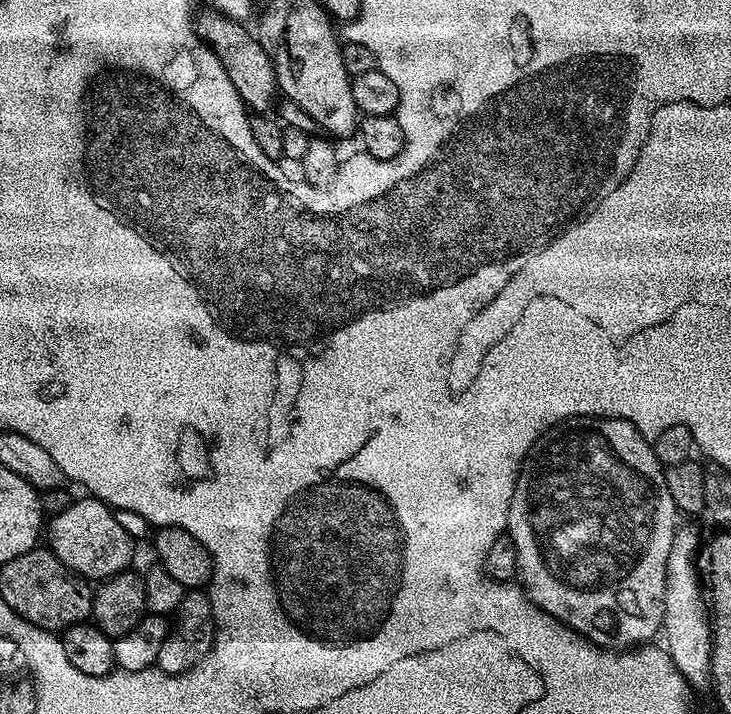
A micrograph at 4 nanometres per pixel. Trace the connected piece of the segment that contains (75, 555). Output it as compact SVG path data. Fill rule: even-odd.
M95 498L84 499L88 500L77 499L69 508L62 510L62 514L51 517L52 525L49 528L47 525L46 540L48 536L49 542L47 543L50 545L50 550L71 572L92 582L103 582L110 576L117 576L131 565L128 563L132 560L134 540L128 536L126 530L122 530L122 526L118 526L114 511L109 505Z

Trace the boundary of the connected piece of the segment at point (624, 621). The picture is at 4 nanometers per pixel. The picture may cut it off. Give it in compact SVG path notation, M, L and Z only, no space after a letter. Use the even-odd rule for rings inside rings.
M578 416L570 420L565 420L562 424L555 424L553 428L543 432L541 436L532 445L528 451L528 457L525 458L524 464L520 467L520 477L516 479L516 489L514 490L514 498L510 502L510 510L508 511L508 527L507 535L514 538L514 550L518 550L518 580L525 592L528 593L528 599L533 600L543 612L550 614L554 618L558 618L562 623L567 624L580 636L584 636L587 640L591 640L593 644L598 644L602 648L611 648L613 650L624 650L629 646L640 646L645 642L653 639L652 635L661 631L664 623L664 591L666 590L666 562L670 558L670 546L676 537L678 527L678 513L674 498L670 498L670 490L666 486L666 478L664 477L664 465L658 462L658 458L654 454L652 445L641 432L630 422L619 420L618 418L606 418L605 416Z

